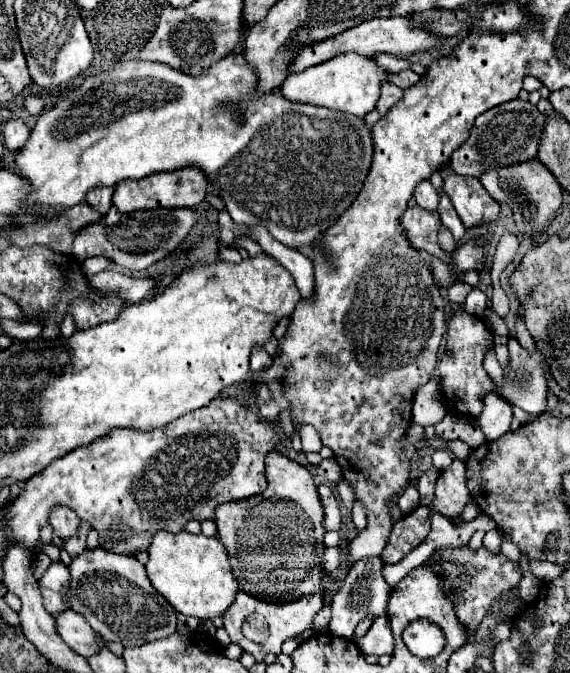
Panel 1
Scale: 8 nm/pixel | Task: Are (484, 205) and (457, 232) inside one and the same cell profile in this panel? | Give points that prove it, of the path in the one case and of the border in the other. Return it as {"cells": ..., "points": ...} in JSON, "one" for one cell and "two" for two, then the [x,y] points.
{"cells":"two","points":[[441,192],[446,193],[450,197],[458,216],[462,219],[464,226],[468,228]]}

